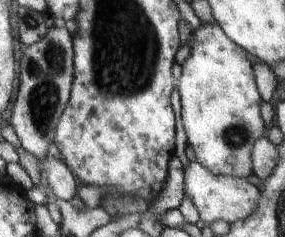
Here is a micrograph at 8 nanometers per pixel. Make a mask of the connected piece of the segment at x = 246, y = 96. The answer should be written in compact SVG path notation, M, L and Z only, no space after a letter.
M216 21L203 24L200 30L194 31L194 34L192 52L181 65L182 75L178 88L187 144L193 150L196 162L200 162L212 174L248 178L254 171L251 152L255 142L267 134L266 126L260 118L260 102L263 96L260 96L259 88L256 86L252 58L248 56L246 50L240 48L240 45L234 44Z

